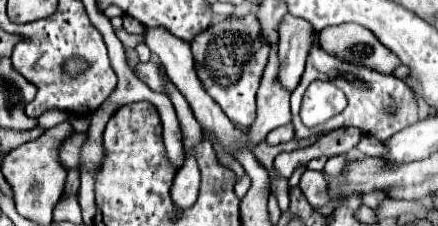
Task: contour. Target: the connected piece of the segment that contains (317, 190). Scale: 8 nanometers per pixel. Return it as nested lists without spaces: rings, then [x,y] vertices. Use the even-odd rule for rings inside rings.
[[[305,169],[305,173],[301,175],[301,181],[299,181],[299,189],[303,191],[303,195],[307,197],[307,201],[313,207],[325,205],[329,201],[327,193],[325,193],[325,179],[323,179],[321,171]]]

